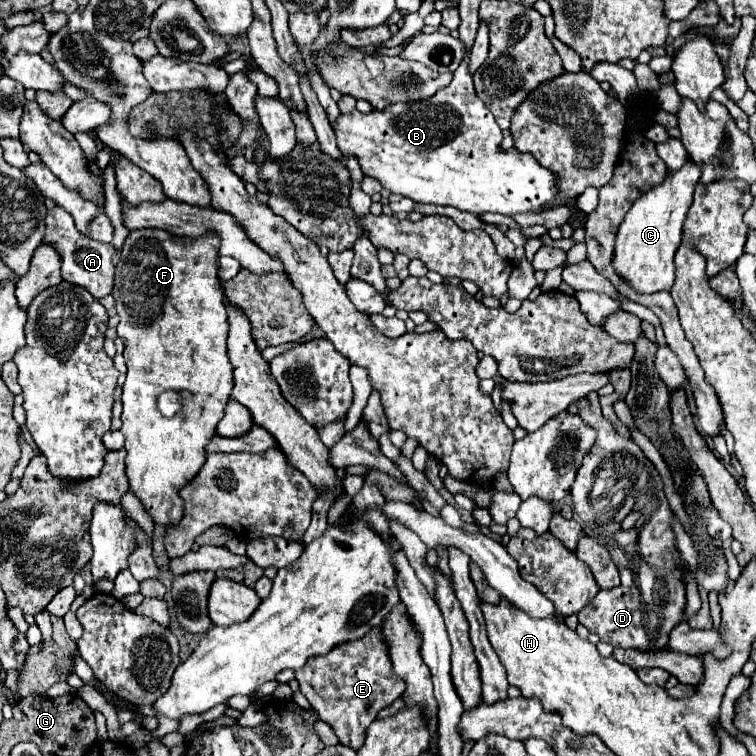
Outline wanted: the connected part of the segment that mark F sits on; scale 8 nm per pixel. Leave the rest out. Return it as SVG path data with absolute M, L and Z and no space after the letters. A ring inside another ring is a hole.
M132 230L124 242L124 248L120 252L120 262L116 264L116 284L114 284L114 300L116 300L116 312L120 316L120 324L118 324L118 336L124 342L124 358L126 358L126 366L128 366L128 378L122 386L122 404L124 404L124 412L122 412L122 434L126 436L126 476L130 482L130 490L136 494L136 498L144 504L144 510L148 512L148 516L152 518L154 524L160 524L162 528L174 528L182 516L184 516L184 500L180 498L180 488L186 486L188 482L194 480L194 476L202 470L204 462L206 462L206 446L210 444L210 440L216 434L216 426L222 420L226 402L230 400L230 392L232 392L232 364L226 356L226 332L228 332L228 322L226 322L226 308L222 304L222 286L220 286L220 278L218 278L218 240L182 240L176 238L172 234L168 234L166 230ZM166 390L174 390L180 394L180 402L182 408L178 414L174 414L172 418L166 418L160 414L158 410L158 396Z

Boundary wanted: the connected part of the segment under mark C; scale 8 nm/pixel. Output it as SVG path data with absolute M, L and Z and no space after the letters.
M688 162L678 172L670 170L666 182L662 182L662 186L650 188L650 192L640 196L628 210L624 222L620 224L612 266L616 274L638 294L654 294L672 288L676 270L674 254L682 240L682 224L690 208L690 200L698 178L700 172L694 162Z

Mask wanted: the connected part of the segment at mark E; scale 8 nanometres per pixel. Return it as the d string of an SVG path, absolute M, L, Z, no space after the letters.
M374 628L374 632L358 640L358 644L342 644L342 648L334 648L330 656L310 660L306 668L296 672L296 680L300 684L300 692L308 698L318 716L332 726L342 744L354 750L364 744L364 732L376 720L378 712L400 698L404 688L402 680L392 674L392 662L380 628Z

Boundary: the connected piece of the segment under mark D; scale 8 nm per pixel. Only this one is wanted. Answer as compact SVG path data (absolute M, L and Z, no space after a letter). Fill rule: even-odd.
M592 392L587 397L592 406L582 410L580 416L590 426L598 428L598 440L578 470L570 494L576 520L584 534L608 548L616 568L620 570L622 582L612 590L600 590L594 600L582 608L578 620L590 632L598 634L602 642L612 646L642 650L666 648L666 634L682 622L686 596L682 572L678 568L680 554L670 528L672 514L662 490L662 480L654 464L644 456L634 440L618 436L614 426L602 416L598 394ZM648 570L652 576L646 576ZM642 580L652 580L646 588L650 590L650 596L642 594Z

